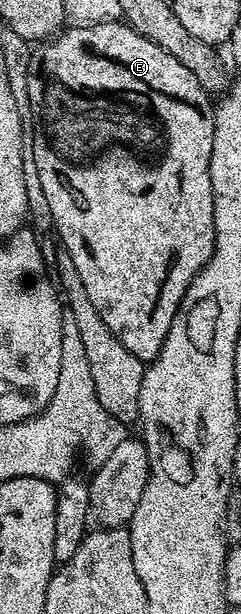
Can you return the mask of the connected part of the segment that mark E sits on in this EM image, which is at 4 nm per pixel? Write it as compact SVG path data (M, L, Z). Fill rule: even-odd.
M123 21L72 25L37 47L40 48L37 51L35 48L28 57L28 92L30 113L34 121L30 140L31 166L32 163L36 166L36 179L40 182L44 203L60 234L59 246L64 247L74 260L74 269L78 269L78 277L86 289L86 297L90 297L90 305L98 309L98 317L102 317L106 329L110 329L110 333L114 333L114 337L122 341L122 345L126 345L134 357L147 365L158 357L182 297L192 284L192 278L202 270L206 261L210 261L214 253L214 185L210 183L210 157L214 149L216 128L213 100L202 89L202 85L198 85L198 77L194 77L194 73L190 73L182 61L170 57L166 49L154 45L154 41L138 34Z

